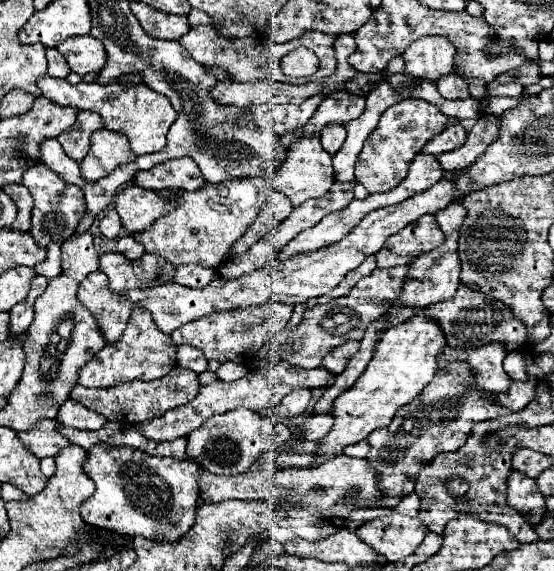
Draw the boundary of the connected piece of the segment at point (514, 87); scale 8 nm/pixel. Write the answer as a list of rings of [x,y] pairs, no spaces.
[[[495,80],[491,84],[487,84],[487,92],[491,96],[505,96],[505,98],[519,98],[523,94],[523,86],[521,84],[495,84]]]

